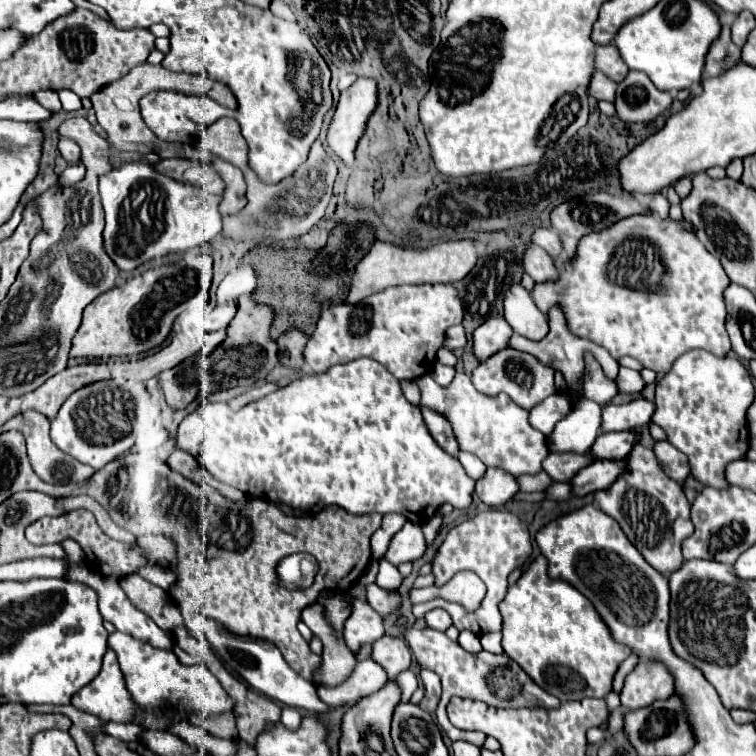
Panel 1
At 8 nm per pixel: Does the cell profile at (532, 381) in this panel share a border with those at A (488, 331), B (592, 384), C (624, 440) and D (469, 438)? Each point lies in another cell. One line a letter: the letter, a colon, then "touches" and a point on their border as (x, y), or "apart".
A: touches (494, 354)
B: apart
C: apart
D: touches (497, 393)

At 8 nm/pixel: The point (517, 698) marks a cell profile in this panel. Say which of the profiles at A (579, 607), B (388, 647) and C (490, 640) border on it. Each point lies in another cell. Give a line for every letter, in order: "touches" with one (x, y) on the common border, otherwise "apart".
A: touches (530, 676)
B: touches (408, 645)
C: touches (492, 652)

